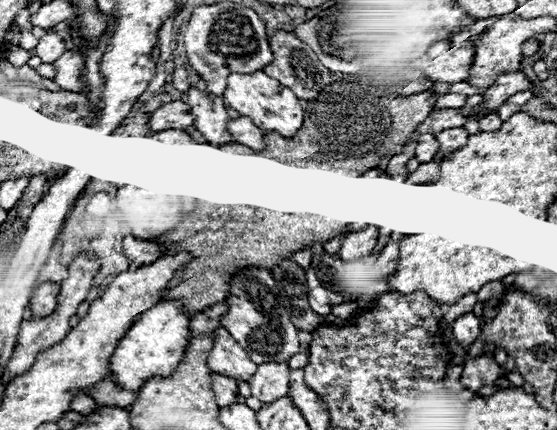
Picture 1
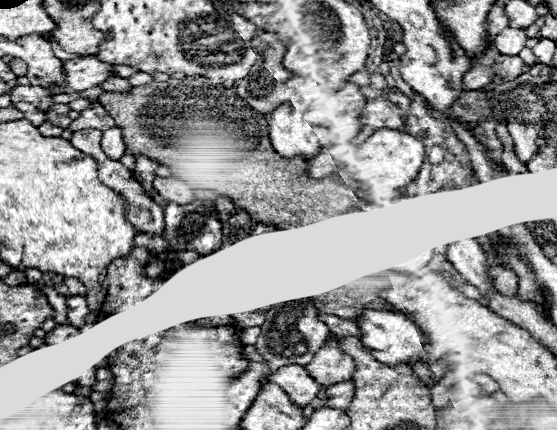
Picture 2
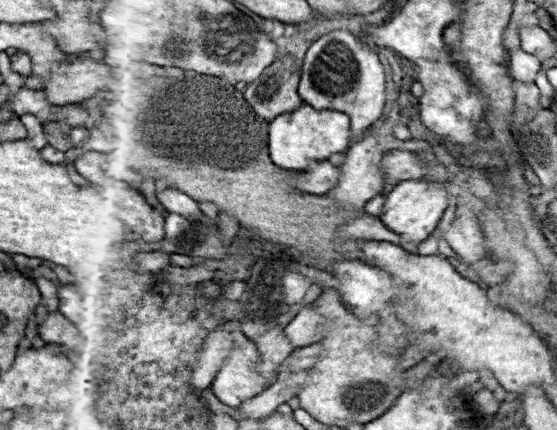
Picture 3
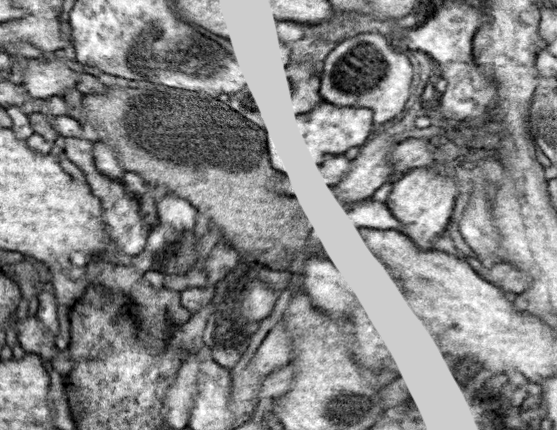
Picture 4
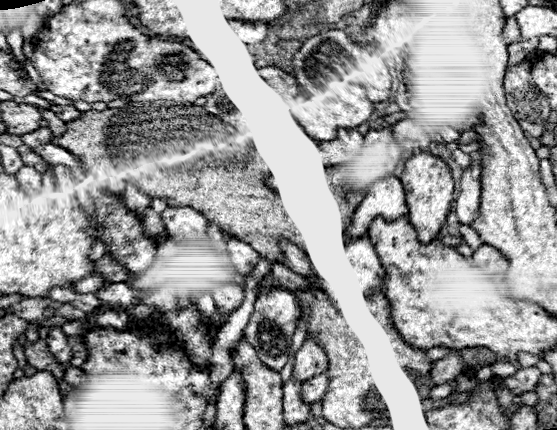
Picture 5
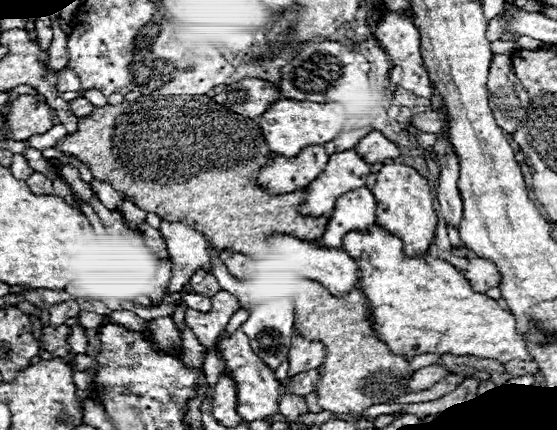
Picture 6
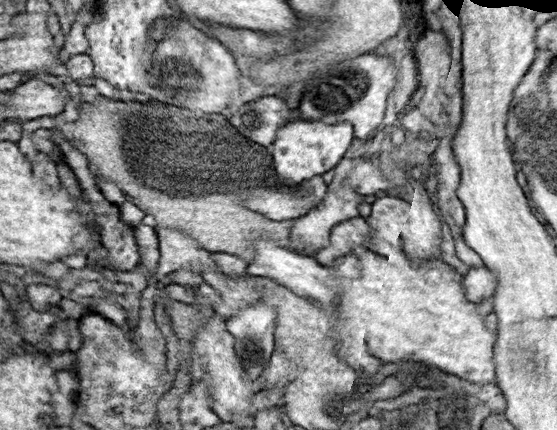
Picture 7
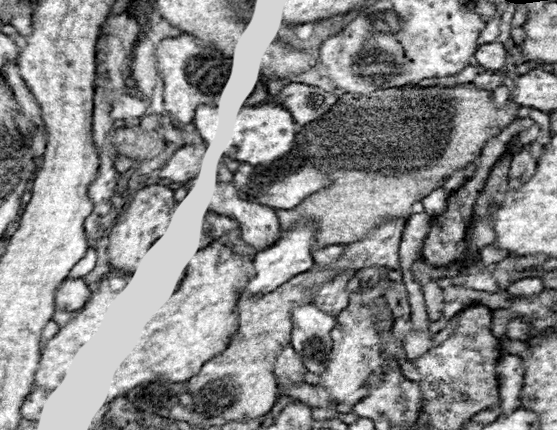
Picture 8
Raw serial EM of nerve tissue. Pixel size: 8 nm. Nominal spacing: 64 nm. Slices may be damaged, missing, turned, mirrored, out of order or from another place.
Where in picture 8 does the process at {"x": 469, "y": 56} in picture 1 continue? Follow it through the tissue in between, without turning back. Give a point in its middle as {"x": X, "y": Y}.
{"x": 541, "y": 90}

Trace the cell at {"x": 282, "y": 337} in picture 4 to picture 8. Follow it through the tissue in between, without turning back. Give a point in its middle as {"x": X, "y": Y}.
{"x": 288, "y": 369}

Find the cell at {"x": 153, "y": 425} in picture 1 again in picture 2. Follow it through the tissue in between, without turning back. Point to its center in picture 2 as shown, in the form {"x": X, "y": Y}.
{"x": 392, "y": 415}

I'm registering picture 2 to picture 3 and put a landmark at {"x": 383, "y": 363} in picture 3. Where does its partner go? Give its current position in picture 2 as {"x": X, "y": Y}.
{"x": 411, "y": 403}

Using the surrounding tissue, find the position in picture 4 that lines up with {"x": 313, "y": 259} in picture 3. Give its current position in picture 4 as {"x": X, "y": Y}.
{"x": 286, "y": 263}

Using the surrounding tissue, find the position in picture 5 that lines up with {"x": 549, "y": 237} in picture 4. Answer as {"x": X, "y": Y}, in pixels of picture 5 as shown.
{"x": 537, "y": 213}

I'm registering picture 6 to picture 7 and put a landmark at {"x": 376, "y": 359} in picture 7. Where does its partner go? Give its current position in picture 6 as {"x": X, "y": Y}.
{"x": 399, "y": 357}

